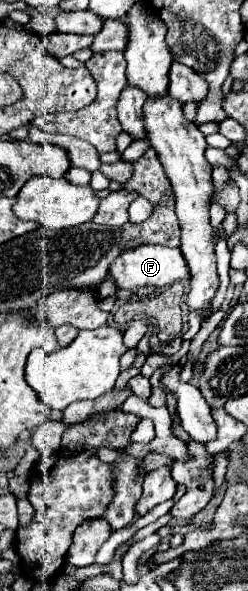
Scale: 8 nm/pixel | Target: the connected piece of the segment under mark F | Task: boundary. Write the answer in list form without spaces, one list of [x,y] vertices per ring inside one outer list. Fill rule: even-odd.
[[[138,246],[134,250],[122,252],[122,256],[118,256],[110,266],[110,274],[114,276],[118,288],[130,292],[136,292],[140,288],[158,290],[164,286],[172,286],[174,282],[186,284],[190,280],[190,270],[180,248],[166,248],[166,246]]]

